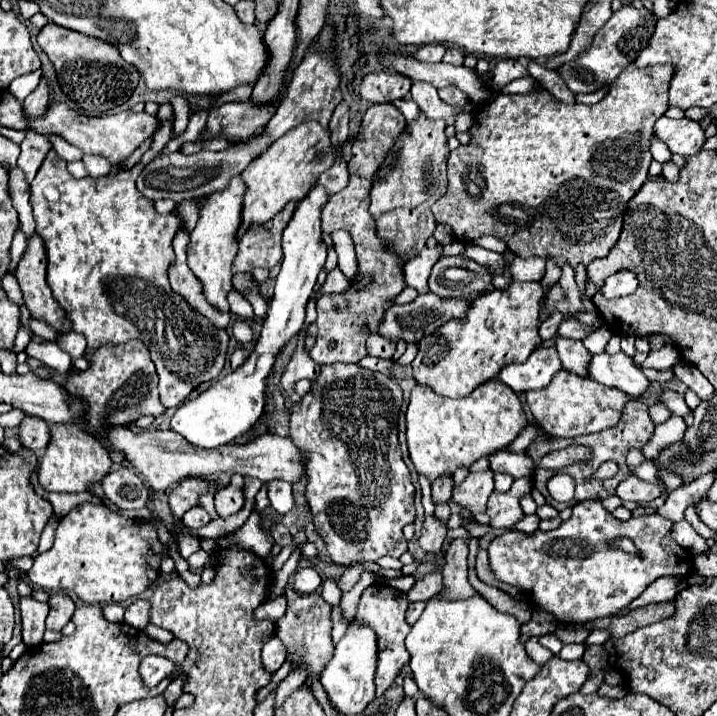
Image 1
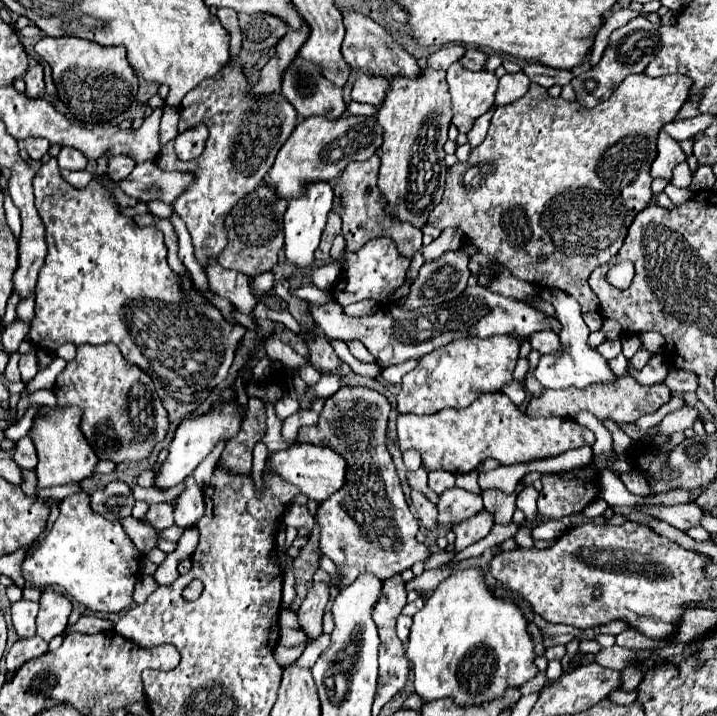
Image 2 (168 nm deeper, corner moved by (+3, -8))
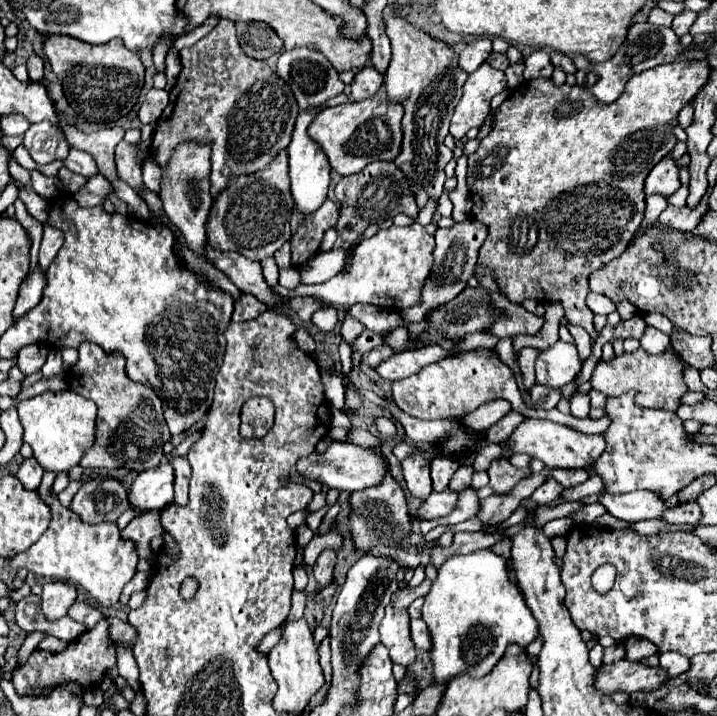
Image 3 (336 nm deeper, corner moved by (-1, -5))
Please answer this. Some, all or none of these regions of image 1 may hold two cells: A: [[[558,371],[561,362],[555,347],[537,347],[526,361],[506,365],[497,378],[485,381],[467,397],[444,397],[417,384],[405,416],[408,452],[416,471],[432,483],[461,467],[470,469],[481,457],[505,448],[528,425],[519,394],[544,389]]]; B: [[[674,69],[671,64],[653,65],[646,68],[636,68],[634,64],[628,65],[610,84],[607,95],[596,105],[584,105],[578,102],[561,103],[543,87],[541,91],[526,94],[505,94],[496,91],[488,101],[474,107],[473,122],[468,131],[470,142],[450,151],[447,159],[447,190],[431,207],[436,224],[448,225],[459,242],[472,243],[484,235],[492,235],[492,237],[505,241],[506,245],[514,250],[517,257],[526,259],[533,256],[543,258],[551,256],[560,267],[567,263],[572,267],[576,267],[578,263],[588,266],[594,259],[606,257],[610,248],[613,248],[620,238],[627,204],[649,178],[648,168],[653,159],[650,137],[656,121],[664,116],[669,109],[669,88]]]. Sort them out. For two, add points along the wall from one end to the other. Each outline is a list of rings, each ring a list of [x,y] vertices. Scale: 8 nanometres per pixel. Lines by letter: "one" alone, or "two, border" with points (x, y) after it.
A: two, border (496, 378), (501, 379), (518, 394)
B: one

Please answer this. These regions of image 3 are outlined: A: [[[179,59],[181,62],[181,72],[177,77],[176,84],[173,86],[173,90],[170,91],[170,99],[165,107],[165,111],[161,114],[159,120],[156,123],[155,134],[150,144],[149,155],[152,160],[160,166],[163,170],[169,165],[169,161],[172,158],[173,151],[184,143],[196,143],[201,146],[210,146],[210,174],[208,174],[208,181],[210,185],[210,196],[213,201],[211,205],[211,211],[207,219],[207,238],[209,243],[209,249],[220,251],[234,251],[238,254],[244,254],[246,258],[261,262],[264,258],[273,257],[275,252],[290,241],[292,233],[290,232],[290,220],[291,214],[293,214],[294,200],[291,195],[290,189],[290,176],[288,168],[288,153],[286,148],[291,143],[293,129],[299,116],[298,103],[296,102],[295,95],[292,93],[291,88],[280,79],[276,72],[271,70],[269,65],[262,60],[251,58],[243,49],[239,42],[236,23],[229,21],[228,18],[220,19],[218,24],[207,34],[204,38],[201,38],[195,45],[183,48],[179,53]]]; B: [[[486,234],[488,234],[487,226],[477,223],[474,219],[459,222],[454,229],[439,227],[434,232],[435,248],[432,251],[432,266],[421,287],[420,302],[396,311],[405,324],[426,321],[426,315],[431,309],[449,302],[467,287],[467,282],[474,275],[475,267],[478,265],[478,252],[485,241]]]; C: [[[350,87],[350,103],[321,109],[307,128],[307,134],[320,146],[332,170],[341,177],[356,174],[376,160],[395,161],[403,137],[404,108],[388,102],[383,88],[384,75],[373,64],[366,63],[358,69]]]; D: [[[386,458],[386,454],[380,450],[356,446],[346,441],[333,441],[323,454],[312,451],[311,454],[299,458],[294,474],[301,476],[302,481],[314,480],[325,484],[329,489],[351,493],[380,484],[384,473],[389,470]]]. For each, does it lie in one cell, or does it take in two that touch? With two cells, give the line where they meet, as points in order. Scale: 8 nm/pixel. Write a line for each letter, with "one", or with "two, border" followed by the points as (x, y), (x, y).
A: two, border (285, 150), (283, 149), (265, 168), (233, 176), (226, 188), (214, 199)
B: one
C: two, border (382, 88), (373, 97), (351, 101)
D: one

